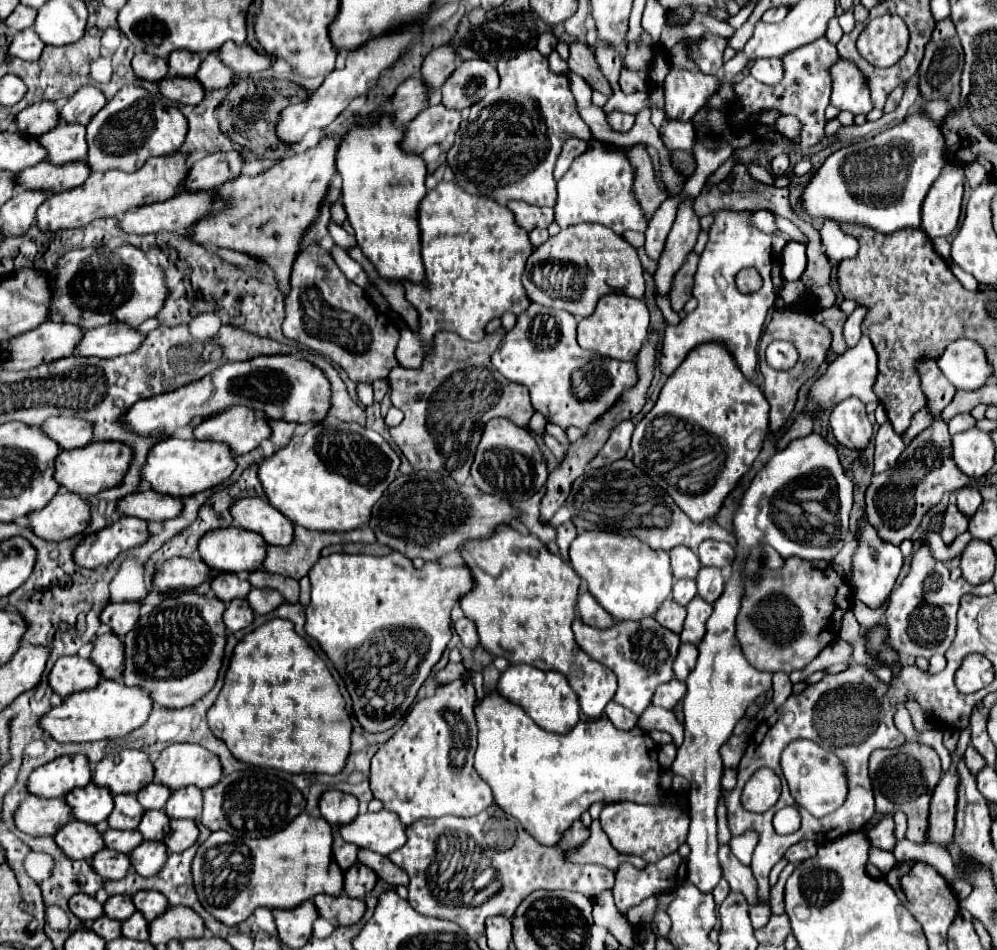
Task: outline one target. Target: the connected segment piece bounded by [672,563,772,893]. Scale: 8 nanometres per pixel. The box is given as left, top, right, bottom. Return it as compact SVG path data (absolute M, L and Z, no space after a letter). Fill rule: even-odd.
M734 563L734 577L732 581L726 585L722 597L716 601L714 605L714 613L706 623L706 635L704 639L698 643L698 661L694 671L688 675L686 679L686 687L688 693L684 697L684 743L678 749L678 755L672 763L672 771L674 775L682 775L690 781L690 791L688 791L688 803L690 803L690 833L688 833L688 845L692 849L692 853L688 855L688 881L694 883L702 893L712 893L714 887L718 885L720 877L722 877L722 869L718 865L718 841L716 841L716 805L718 805L718 797L720 797L720 777L724 771L722 759L720 759L720 747L728 741L728 737L732 735L734 725L742 719L742 715L746 713L748 705L752 705L752 701L756 701L762 693L766 693L772 687L772 675L770 673L760 673L758 669L750 667L750 663L746 661L746 657L742 655L740 643L736 639L736 615L740 611L740 597L744 591L744 577L742 577L744 565L742 563Z

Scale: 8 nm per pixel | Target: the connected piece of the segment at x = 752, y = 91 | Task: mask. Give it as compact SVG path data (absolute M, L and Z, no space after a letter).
M826 39L824 41L814 41L806 47L800 47L792 51L790 55L784 55L784 79L776 87L768 87L758 83L753 77L745 76L736 81L734 91L738 93L738 109L730 115L730 123L746 127L750 123L750 115L758 113L760 109L776 109L782 115L796 115L802 121L802 133L800 133L800 143L802 147L812 147L818 145L820 139L824 137L824 109L828 107L830 101L830 89L832 89L832 75L830 67L840 59L838 51L834 45L830 45Z

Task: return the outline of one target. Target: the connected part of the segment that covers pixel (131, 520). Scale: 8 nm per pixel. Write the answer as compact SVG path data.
M124 515L106 529L86 535L74 551L74 561L76 565L88 569L110 565L120 553L140 547L148 537L150 531L144 519Z

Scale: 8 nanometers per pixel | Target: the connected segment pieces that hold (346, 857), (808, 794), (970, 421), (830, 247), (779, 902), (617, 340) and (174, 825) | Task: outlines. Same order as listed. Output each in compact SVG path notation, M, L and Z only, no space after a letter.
M334 835L334 857L340 865L340 869L350 869L358 861L358 847L352 843L346 843L340 835Z
M798 739L794 743L790 743L784 751L782 751L782 771L784 777L788 781L788 789L790 795L794 797L794 801L804 807L810 815L814 817L824 817L832 811L836 811L846 799L846 777L844 777L844 767L838 761L836 755L832 755L830 751L818 747L814 741L808 739Z
M960 413L960 415L956 415L954 419L950 419L950 435L956 435L956 433L960 433L960 431L966 431L966 429L972 429L974 427L974 417L972 415L968 415L968 413Z
M834 219L824 221L820 235L822 235L822 247L832 263L854 257L858 253L858 239L854 239L854 235L850 233L844 233L842 225L834 223Z
M788 863L788 865L784 867L784 871L780 873L778 883L770 889L770 907L772 907L772 913L774 913L774 915L782 915L782 913L785 912L784 888L788 875L792 875L794 869L796 869L796 865L794 865L794 863Z
M608 293L598 301L596 311L578 323L578 343L584 349L596 351L600 355L608 355L618 361L632 361L636 359L642 341L648 335L648 323L650 317L644 301L626 297L622 293Z
M174 819L170 823L170 833L164 837L168 853L182 853L198 841L200 829L190 819Z

